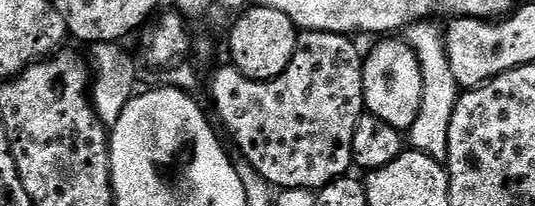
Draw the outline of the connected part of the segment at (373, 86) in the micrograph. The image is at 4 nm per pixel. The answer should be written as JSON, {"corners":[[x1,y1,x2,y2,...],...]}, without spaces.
{"corners":[[391,36,379,40,363,58,364,107,366,113,385,120,385,124,393,124,401,132,410,131,417,120,419,109,423,103,423,73,421,64,406,41]]}

